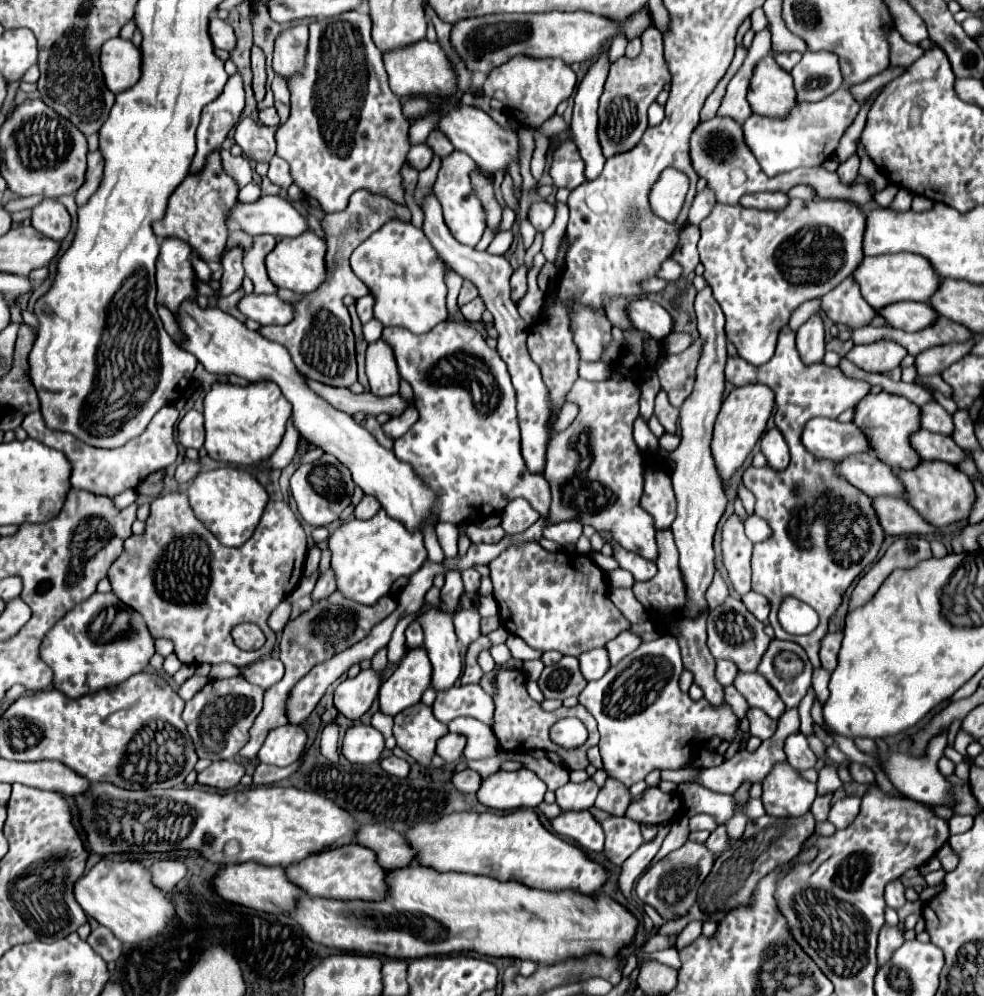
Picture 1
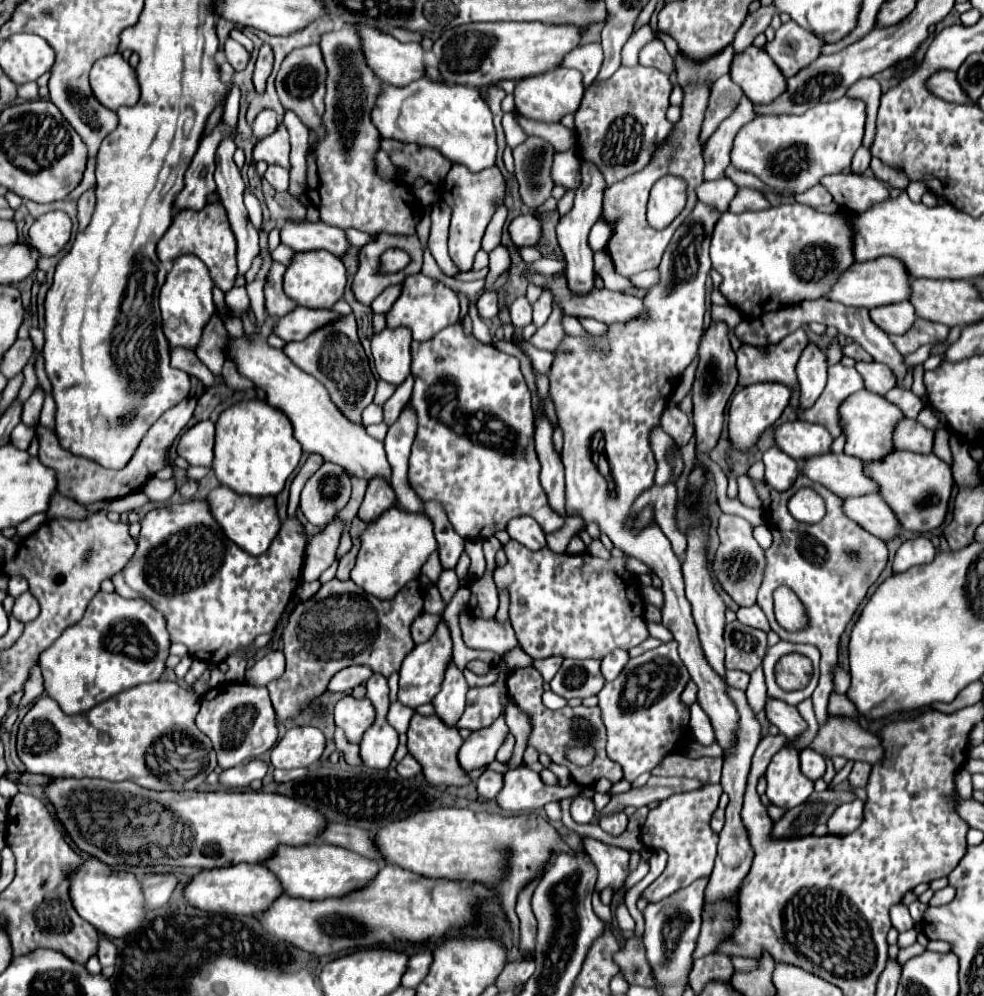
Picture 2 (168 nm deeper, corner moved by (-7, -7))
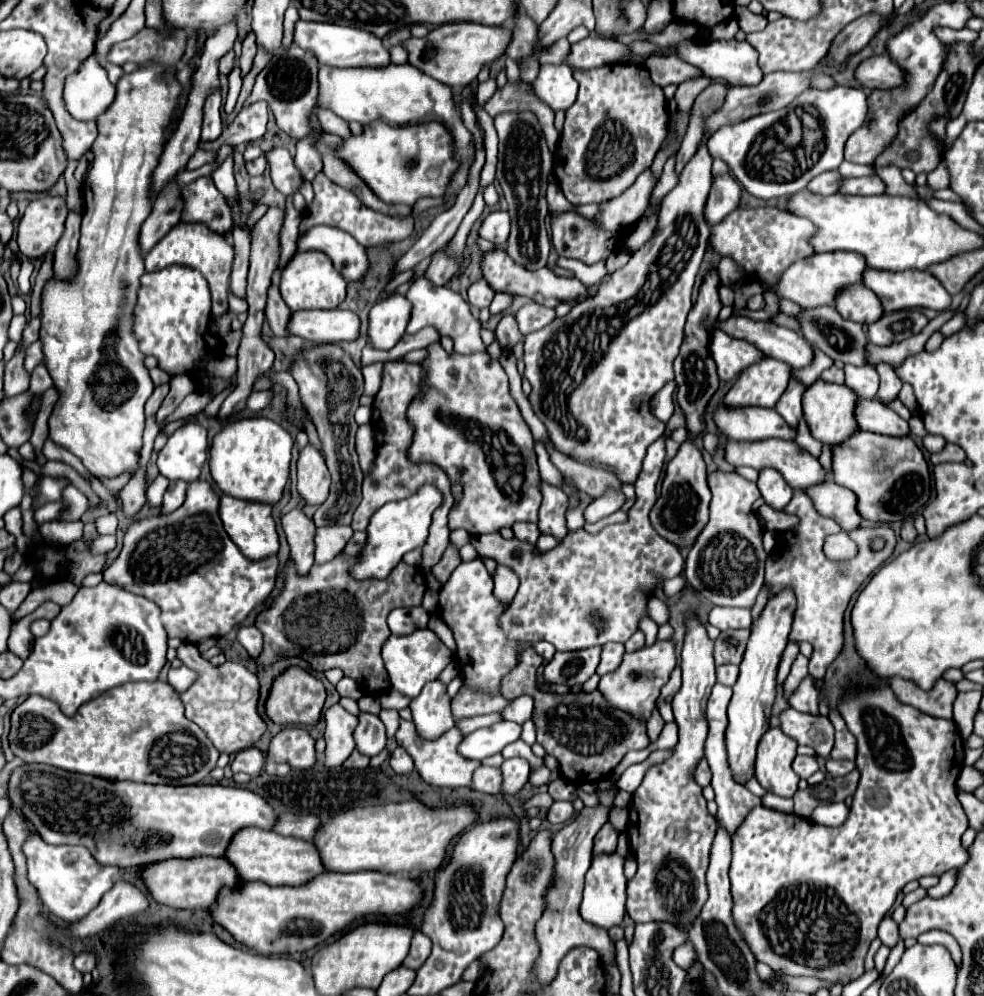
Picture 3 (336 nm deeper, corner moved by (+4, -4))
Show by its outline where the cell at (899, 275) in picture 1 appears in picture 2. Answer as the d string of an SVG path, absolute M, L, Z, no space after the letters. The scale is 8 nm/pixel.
M878 257L864 263L854 263L834 285L834 289L826 295L832 301L840 301L850 307L866 307L874 309L880 305L892 305L900 301L910 301L912 297L912 277L908 277L908 269L896 261L896 257Z

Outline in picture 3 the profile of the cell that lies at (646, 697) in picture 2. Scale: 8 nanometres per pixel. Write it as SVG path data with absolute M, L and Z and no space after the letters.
M657 640L651 648L627 652L623 656L621 666L615 672L605 674L601 678L599 690L613 708L625 710L639 720L647 720L651 716L651 710L659 698L659 692L665 686L665 682L669 680L669 674L675 668L675 664L677 664L675 640Z

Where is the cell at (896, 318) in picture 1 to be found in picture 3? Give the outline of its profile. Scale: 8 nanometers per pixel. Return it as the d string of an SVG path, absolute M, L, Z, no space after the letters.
M863 284L841 290L841 294L835 298L835 308L843 318L849 318L859 324L871 324L883 316L879 298Z

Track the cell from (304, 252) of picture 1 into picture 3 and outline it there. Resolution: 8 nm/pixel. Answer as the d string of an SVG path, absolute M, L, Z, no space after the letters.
M297 252L281 274L281 294L287 306L297 310L333 310L347 296L347 282L333 268L333 262L323 252Z

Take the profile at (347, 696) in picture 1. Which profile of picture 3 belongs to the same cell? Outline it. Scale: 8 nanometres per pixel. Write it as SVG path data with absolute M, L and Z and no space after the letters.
M335 704L325 712L325 722L327 722L327 728L325 728L325 740L327 740L325 766L337 768L355 750L353 730L357 726L357 716L349 714L345 708Z

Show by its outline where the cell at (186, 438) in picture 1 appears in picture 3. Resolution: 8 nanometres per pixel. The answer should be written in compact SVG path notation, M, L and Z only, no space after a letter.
M193 422L185 424L183 428L175 430L165 448L159 452L157 466L161 476L167 480L185 480L193 482L199 478L201 468L207 460L209 452L209 440L207 440L207 430Z

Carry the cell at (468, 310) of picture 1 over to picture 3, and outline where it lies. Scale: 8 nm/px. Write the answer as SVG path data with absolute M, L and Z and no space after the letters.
M477 280L469 286L467 294L469 294L469 304L481 310L481 308L487 308L491 304L491 300L495 296L495 290L485 280Z

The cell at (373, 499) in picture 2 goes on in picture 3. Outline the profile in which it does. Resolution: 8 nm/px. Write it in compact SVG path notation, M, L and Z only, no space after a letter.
M359 424L357 428L357 454L363 472L367 472L375 458L375 438L373 438L371 424Z

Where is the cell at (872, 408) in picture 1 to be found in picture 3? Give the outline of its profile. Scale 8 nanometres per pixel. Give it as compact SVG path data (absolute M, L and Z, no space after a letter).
M815 380L813 384L809 384L805 388L805 398L801 402L803 402L803 418L805 418L813 438L821 440L823 444L835 446L839 442L845 442L853 434L853 430L857 430L857 424L853 418L857 394L843 384L831 384L831 382Z

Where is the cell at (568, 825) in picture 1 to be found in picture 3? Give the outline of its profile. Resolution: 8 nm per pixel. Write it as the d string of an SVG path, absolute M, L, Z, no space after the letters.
M619 854L595 856L593 862L591 862L591 868L585 876L583 902L581 902L581 908L579 908L581 918L589 924L603 928L603 930L619 926L623 922L625 914L627 914L625 900L627 900L627 878L623 876L623 858Z

